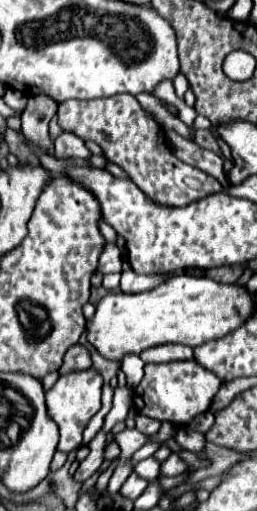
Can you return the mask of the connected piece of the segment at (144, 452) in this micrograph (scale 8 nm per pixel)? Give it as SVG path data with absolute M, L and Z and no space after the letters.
M149 442L149 444L145 444L145 446L141 446L133 456L131 456L131 466L135 468L135 464L137 462L141 462L143 458L149 458L149 456L153 456L153 452L159 448L159 442Z

